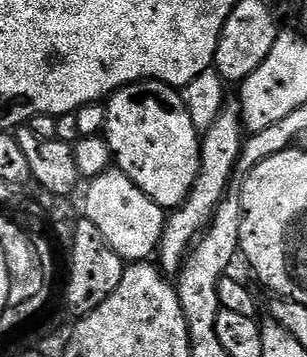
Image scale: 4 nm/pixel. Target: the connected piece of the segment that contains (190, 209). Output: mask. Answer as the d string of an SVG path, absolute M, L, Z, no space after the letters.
M233 101L226 102L224 108L211 129L207 129L201 136L201 164L199 173L195 177L195 185L185 202L176 208L166 218L165 228L161 234L161 246L157 248L155 255L159 260L159 266L166 276L173 277L181 270L189 252L193 250L199 236L208 227L217 208L217 202L230 190L229 178L237 171L237 162L241 156L241 144L243 142L243 128L241 126L241 112L238 104Z

